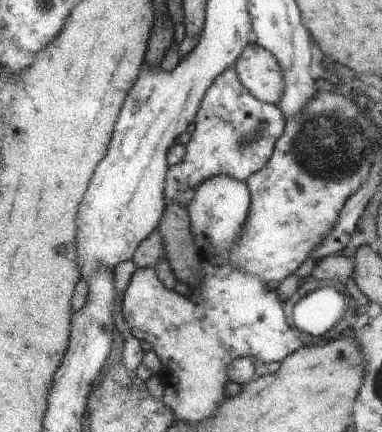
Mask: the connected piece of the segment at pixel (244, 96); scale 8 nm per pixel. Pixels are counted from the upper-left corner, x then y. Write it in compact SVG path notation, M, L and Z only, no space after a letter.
M234 67L212 84L208 100L203 100L191 130L191 139L185 144L184 158L168 171L167 199L187 206L195 198L196 191L204 180L224 175L236 180L247 181L264 167L271 158L275 144L283 136L284 114L252 96L240 82Z

